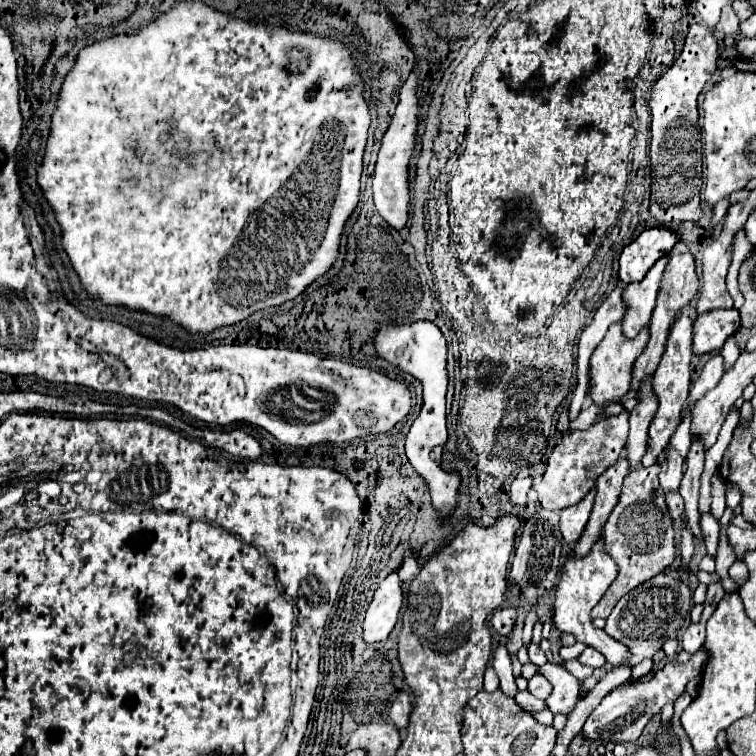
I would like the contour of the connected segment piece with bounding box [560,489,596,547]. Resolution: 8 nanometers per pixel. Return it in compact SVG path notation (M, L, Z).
M592 489L584 501L580 501L580 505L574 505L574 507L568 507L568 509L562 509L560 511L560 531L562 531L562 537L564 541L574 547L580 533L584 531L586 527L586 521L590 517L590 511L592 511L592 501L594 501L594 495L596 491Z

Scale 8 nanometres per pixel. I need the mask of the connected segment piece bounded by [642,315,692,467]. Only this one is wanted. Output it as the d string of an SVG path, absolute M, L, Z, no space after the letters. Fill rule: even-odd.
M678 315L670 327L670 335L666 341L666 351L662 355L662 361L660 361L656 373L652 375L652 387L658 397L658 411L650 425L652 449L648 449L648 453L644 455L644 461L642 461L644 467L656 463L658 453L668 445L672 433L678 429L678 425L682 421L682 407L688 399L688 389L690 389L690 357L692 357L690 345L692 345L692 321L688 315Z

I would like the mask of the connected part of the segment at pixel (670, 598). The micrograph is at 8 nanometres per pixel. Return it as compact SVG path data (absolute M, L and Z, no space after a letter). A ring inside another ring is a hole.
M660 573L652 577L652 581L640 585L640 589L632 589L632 593L626 593L612 609L604 629L612 639L632 649L632 665L638 665L642 659L654 657L668 639L676 639L690 611L690 599L692 593L684 581L676 579L670 573Z

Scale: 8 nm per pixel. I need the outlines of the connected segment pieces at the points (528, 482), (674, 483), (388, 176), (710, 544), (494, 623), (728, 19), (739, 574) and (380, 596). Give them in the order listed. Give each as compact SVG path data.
M524 477L524 479L514 479L512 483L512 489L510 489L510 503L514 507L524 507L526 505L526 495L532 487L532 479L530 477Z
M670 447L666 463L660 467L660 485L662 485L664 493L672 493L672 491L680 489L682 463L684 463L684 459Z
M412 73L408 81L400 89L400 103L396 107L396 113L392 117L392 123L382 137L382 147L378 151L376 169L372 177L372 191L374 191L374 205L378 213L392 225L394 229L402 229L408 221L408 159L414 149L414 135L418 125L418 111L416 111L418 99L416 99L416 75Z
M702 515L702 517L700 517L700 527L702 527L702 535L704 535L706 555L716 557L716 551L718 551L718 537L720 537L718 521L716 521L712 515Z
M504 607L504 609L496 609L490 617L490 627L500 633L500 635L508 635L514 627L516 621L516 609L514 607Z
M724 7L722 9L722 17L720 17L720 23L718 23L718 33L724 33L724 35L734 35L738 31L738 17L736 13L732 11L732 7Z
M736 561L736 563L730 567L730 579L732 579L738 587L742 587L742 585L748 581L748 569L746 569L746 565L744 565L742 561Z
M392 571L376 589L374 599L364 619L364 641L380 643L386 641L402 609L402 581L398 571Z

